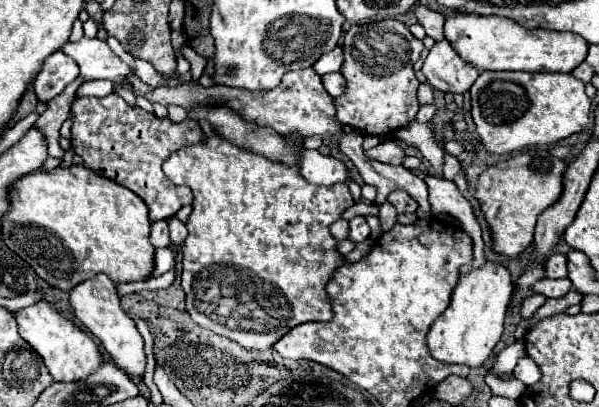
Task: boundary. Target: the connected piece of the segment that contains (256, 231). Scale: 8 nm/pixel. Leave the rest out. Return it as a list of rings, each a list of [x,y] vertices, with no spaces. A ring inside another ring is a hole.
[[[200,122],[202,130],[206,132],[208,140],[206,144],[196,144],[196,146],[184,146],[176,152],[172,152],[168,156],[168,160],[162,164],[164,174],[174,182],[174,184],[184,184],[192,190],[194,194],[194,204],[192,204],[192,214],[186,222],[188,226],[188,238],[182,244],[182,288],[186,292],[186,310],[190,314],[190,318],[202,326],[208,328],[220,336],[226,336],[234,342],[238,342],[244,348],[252,348],[252,350],[268,350],[272,348],[284,334],[288,334],[294,326],[298,324],[306,324],[306,322],[314,322],[314,320],[332,320],[334,312],[332,312],[332,302],[330,296],[326,294],[326,284],[332,280],[334,272],[346,264],[344,256],[338,252],[338,240],[332,236],[330,232],[330,224],[340,220],[344,210],[348,210],[354,200],[352,194],[348,190],[346,184],[336,184],[334,188],[316,188],[314,184],[306,184],[306,180],[302,180],[298,168],[286,168],[284,164],[278,162],[270,162],[264,156],[258,156],[250,150],[242,150],[232,146],[228,140],[222,140],[220,136],[216,136],[210,130],[210,124]]]

